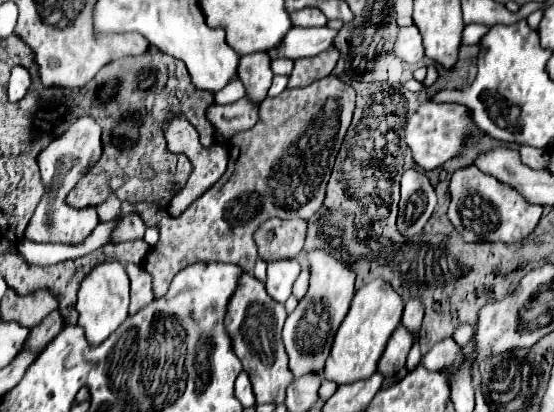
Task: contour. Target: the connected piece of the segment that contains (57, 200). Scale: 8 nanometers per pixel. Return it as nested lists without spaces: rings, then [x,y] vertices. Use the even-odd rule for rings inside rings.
[[[91,117],[77,119],[65,133],[61,133],[57,139],[53,139],[37,157],[39,169],[41,169],[41,181],[45,185],[45,193],[25,229],[27,239],[35,241],[57,241],[67,245],[79,245],[83,243],[93,229],[99,225],[99,215],[95,209],[73,209],[67,205],[67,195],[77,185],[79,179],[87,175],[87,169],[99,161],[103,153],[101,145],[101,127]]]

